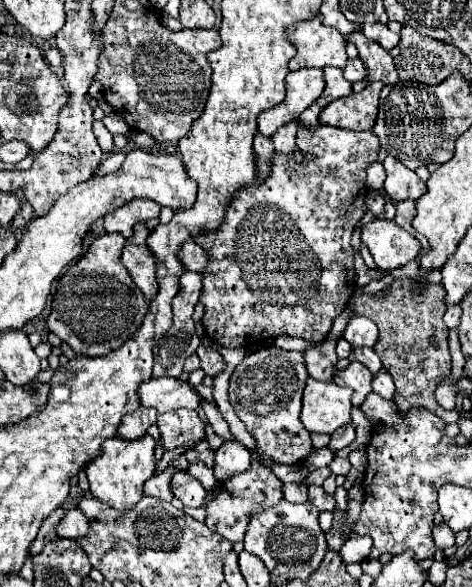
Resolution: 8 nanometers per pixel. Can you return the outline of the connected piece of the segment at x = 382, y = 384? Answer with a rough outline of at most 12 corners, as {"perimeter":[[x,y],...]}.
{"perimeter":[[388,372],[374,378],[372,390],[386,400],[394,394],[394,382]]}

